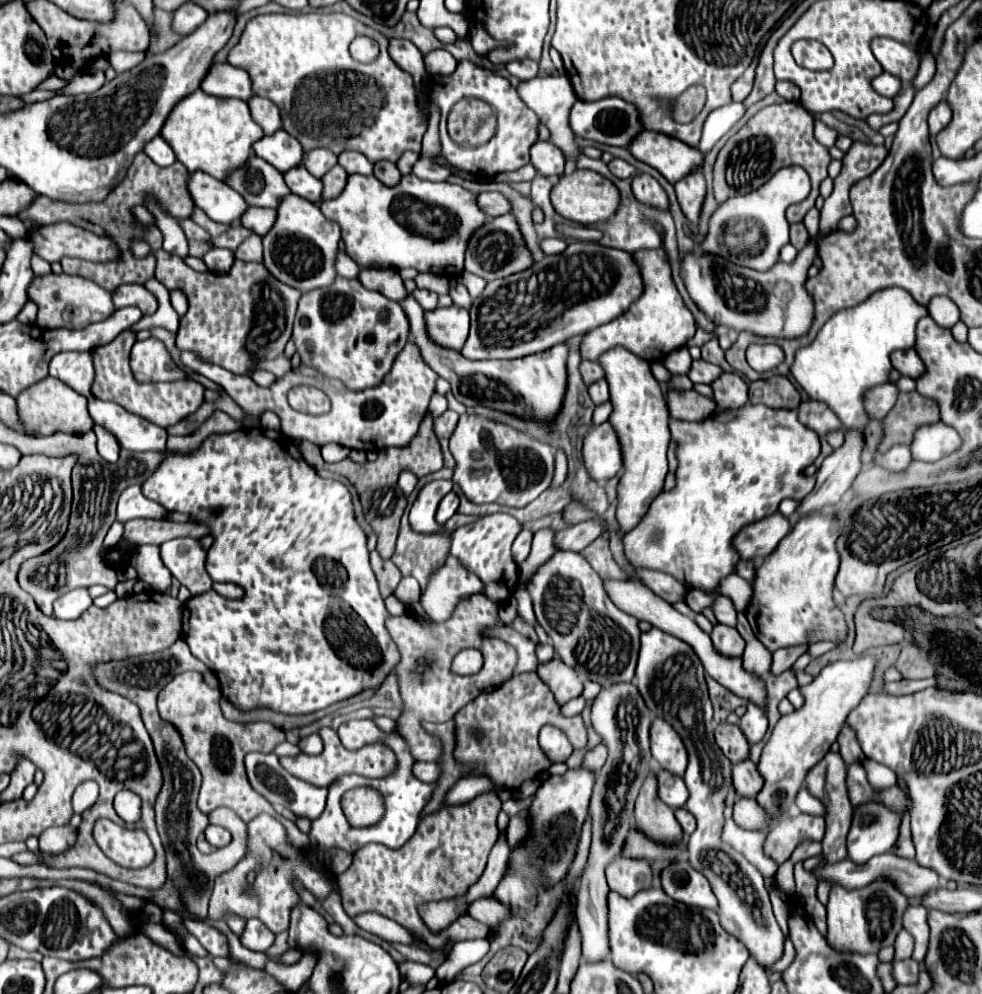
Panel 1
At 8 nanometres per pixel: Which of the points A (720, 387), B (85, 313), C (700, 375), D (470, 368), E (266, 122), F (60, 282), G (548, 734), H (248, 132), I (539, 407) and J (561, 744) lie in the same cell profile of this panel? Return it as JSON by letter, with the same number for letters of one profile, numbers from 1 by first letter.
{"A":1,"B":2,"C":3,"D":4,"E":5,"F":2,"G":6,"H":7,"I":4,"J":6}

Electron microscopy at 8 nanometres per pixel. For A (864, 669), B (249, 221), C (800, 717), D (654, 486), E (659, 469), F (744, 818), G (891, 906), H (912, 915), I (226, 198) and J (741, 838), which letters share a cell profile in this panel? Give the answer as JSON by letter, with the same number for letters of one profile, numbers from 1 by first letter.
{"A":1,"B":2,"C":1,"D":3,"E":3,"F":4,"G":5,"H":6,"I":7,"J":8}

